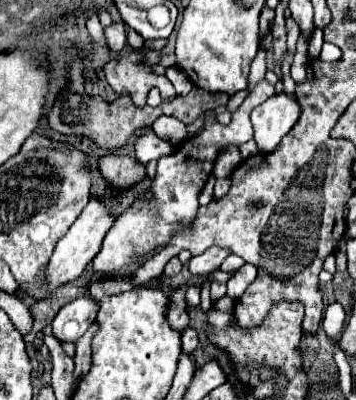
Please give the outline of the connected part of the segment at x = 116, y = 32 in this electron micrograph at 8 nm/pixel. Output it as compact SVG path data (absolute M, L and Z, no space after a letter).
M112 22L106 26L104 36L110 52L120 52L126 46L126 26L122 22Z

